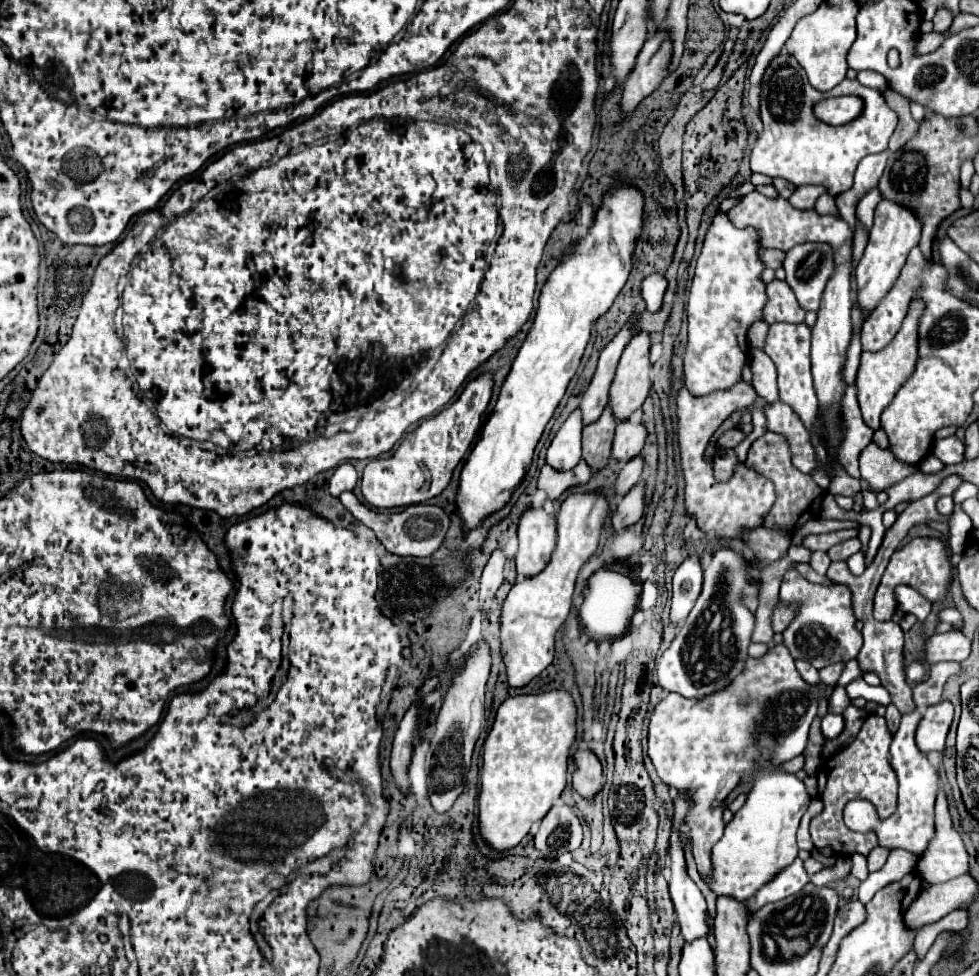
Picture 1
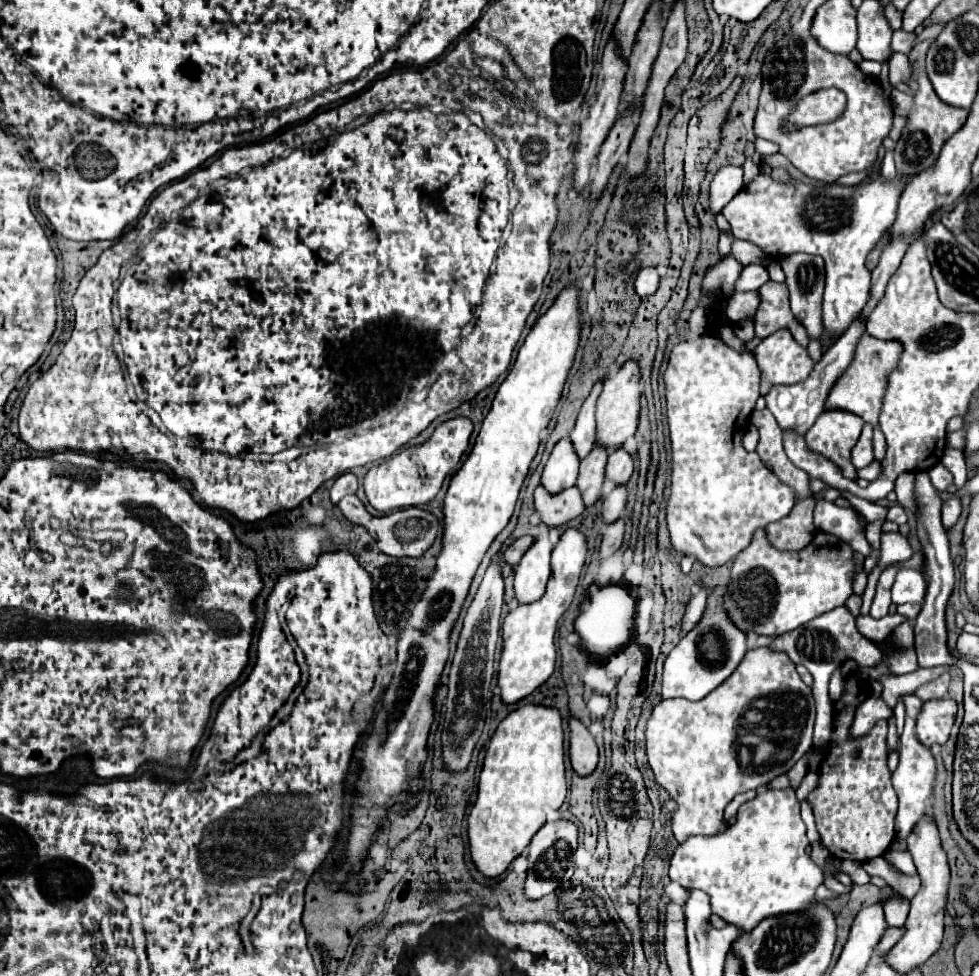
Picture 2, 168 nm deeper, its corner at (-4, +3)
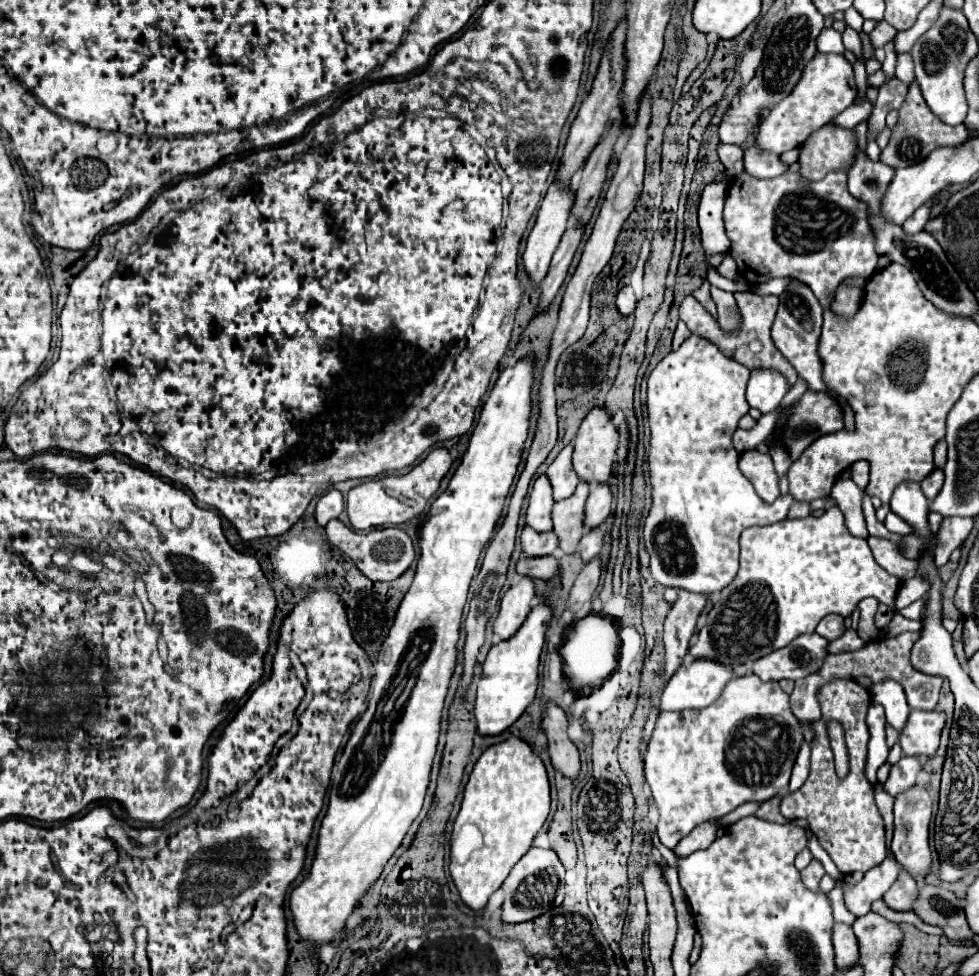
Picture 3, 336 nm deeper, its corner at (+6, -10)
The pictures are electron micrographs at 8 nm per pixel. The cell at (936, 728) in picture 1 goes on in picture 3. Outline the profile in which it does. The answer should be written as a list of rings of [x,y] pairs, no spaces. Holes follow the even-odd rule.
[[[912,711],[904,733],[900,733],[900,747],[904,755],[934,755],[940,743],[940,733],[946,715],[938,711]]]

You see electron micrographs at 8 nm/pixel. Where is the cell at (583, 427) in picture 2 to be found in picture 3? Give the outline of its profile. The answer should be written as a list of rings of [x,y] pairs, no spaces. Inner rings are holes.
[[[568,443],[560,451],[560,455],[550,463],[546,475],[554,489],[554,501],[566,499],[574,493],[578,479],[576,479],[576,471],[572,471],[572,443]]]

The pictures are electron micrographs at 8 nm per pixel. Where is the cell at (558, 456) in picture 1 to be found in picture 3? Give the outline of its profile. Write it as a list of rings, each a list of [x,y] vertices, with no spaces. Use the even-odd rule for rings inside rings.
[[[540,475],[534,481],[534,487],[530,491],[530,505],[526,511],[526,523],[534,527],[536,531],[544,533],[552,529],[552,485],[548,483],[548,475]]]

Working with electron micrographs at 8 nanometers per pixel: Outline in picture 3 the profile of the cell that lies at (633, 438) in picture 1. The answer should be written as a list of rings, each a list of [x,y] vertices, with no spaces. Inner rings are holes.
[[[598,483],[594,489],[590,485],[590,497],[586,501],[586,511],[584,511],[584,523],[588,529],[598,527],[600,523],[606,521],[610,515],[612,507],[612,491],[608,483]]]

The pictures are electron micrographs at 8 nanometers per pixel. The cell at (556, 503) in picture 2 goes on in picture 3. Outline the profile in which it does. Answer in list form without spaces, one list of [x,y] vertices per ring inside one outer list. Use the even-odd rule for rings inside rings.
[[[530,525],[524,527],[520,541],[522,541],[522,551],[528,555],[552,555],[558,549],[554,531],[548,531],[546,535],[538,535],[538,531],[532,531]]]

